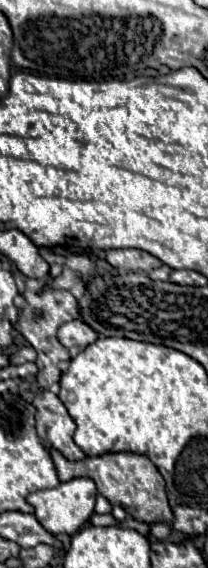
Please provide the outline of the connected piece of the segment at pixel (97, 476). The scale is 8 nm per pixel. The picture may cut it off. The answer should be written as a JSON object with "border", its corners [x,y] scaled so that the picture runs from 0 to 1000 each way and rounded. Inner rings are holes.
{"border":[[[240,790],[240,801],[260,808],[260,822],[288,847],[433,840],[462,850],[471,868],[510,875],[538,889],[577,889],[635,914],[683,917],[702,924],[740,924],[740,921],[827,924],[837,907],[827,907],[827,893],[808,889],[798,850],[769,829],[750,826],[750,819],[712,805],[654,798],[510,798],[481,805],[413,805],[404,812],[327,812],[260,790]]]}

